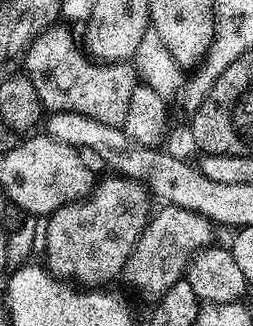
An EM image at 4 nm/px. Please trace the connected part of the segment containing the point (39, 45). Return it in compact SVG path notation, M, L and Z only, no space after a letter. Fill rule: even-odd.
M54 26L40 32L29 45L23 61L24 75L35 82L42 109L50 113L73 111L108 126L122 127L127 118L127 106L131 103L131 90L135 90L139 83L137 69L129 62L90 62L79 47L78 37L76 40L67 29L61 27Z

